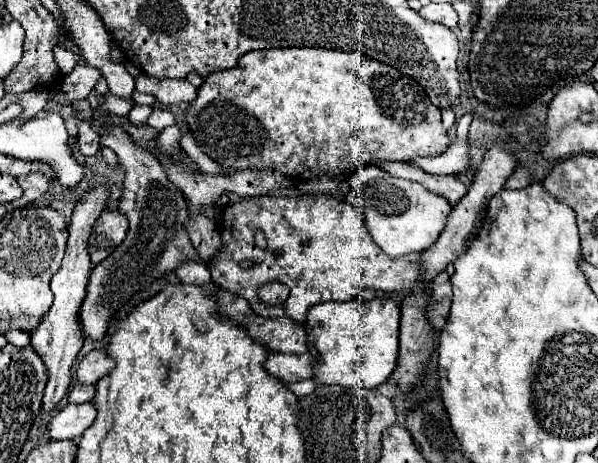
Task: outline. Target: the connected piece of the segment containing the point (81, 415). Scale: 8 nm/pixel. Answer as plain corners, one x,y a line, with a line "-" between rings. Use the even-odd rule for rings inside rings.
91,402
67,404
51,418
51,422
45,428
45,436
49,442
57,440
77,442
93,420
95,420
95,408
91,406

